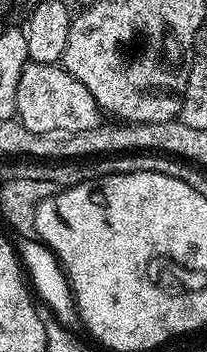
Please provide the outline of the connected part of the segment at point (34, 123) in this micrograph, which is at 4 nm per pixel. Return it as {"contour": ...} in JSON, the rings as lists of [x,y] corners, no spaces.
{"contour":[[[28,61],[21,72],[21,81],[17,84],[18,120],[29,128],[29,132],[45,132],[46,134],[72,134],[85,132],[89,128],[97,128],[105,118],[104,111],[99,109],[97,100],[81,84],[81,80],[74,78],[64,70],[62,65],[37,64]]]}

